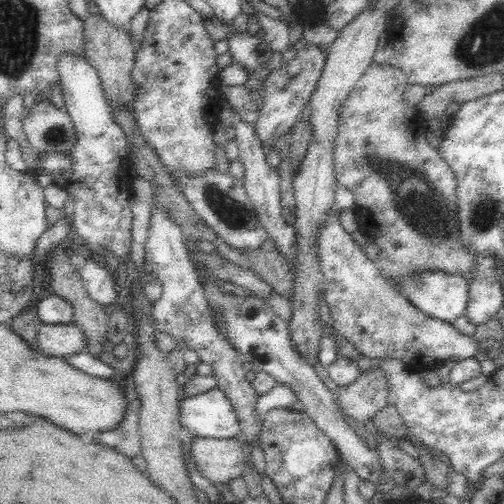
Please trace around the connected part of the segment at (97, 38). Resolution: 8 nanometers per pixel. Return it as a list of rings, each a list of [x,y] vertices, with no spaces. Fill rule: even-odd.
[[[92,4],[85,21],[83,21],[83,27],[84,56],[86,61],[92,65],[92,69],[96,69],[96,73],[98,73],[109,108],[126,106],[131,103],[130,73],[135,64],[135,45],[129,30],[125,30],[125,28],[120,30],[112,26]]]

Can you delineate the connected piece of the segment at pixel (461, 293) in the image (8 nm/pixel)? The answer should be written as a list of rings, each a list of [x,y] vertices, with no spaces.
[[[425,271],[419,274],[411,273],[397,282],[399,282],[398,290],[406,296],[407,300],[432,319],[451,324],[465,316],[469,300],[469,283],[461,275],[448,275],[442,271]]]

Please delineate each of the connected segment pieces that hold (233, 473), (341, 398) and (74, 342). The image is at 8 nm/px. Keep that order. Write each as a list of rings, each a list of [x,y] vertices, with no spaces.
[[[192,436],[191,458],[196,469],[214,485],[226,486],[244,470],[244,450],[236,438]]]
[[[374,361],[368,372],[362,372],[352,384],[340,387],[336,396],[342,411],[364,425],[389,405],[388,377]]]
[[[43,324],[38,332],[38,349],[47,356],[67,357],[84,350],[86,335],[71,324]]]

